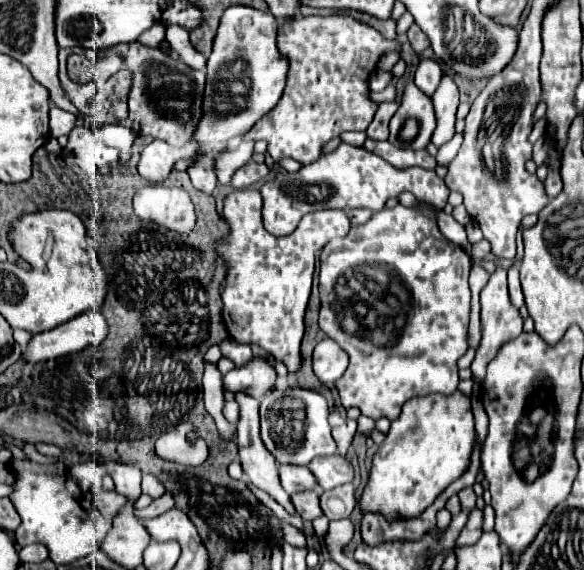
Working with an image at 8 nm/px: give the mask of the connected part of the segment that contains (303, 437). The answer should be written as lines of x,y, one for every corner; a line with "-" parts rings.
273,390
261,402
261,438
267,448
279,454
279,462
293,462
307,466
315,456
333,456
335,442
327,422
327,402
321,394
309,390

